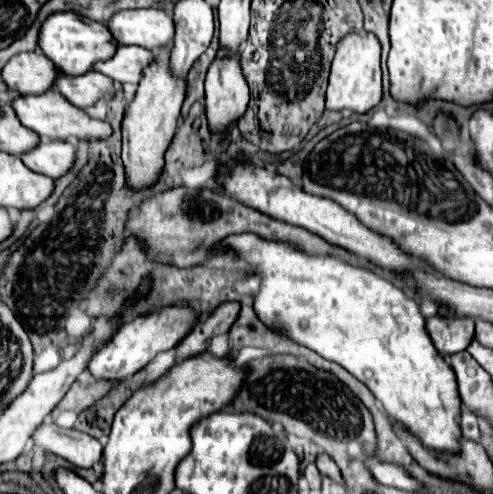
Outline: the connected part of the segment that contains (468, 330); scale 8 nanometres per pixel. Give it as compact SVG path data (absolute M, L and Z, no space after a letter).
M427 318L427 332L437 348L437 352L447 358L465 350L475 334L475 324L471 318Z

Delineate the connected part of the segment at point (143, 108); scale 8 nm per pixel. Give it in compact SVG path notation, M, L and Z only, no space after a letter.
M161 46L153 50L153 62L145 66L135 100L129 104L129 110L121 122L123 164L125 164L127 182L133 188L149 186L161 174L163 152L167 150L167 144L175 134L177 118L181 114L181 106L187 94L187 78L177 76L171 70L169 56L171 56L171 46Z

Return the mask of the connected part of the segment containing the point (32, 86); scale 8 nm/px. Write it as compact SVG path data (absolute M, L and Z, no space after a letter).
M39 48L35 52L23 52L13 56L1 72L3 82L19 94L47 92L55 76L55 66L51 64L51 60L47 60L47 56L43 56L43 52L39 52Z

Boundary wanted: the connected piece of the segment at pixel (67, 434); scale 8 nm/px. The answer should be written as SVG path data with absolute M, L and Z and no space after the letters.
M43 422L33 434L31 444L43 448L59 458L65 458L73 466L91 468L101 460L103 446L85 432L59 428L55 422Z

